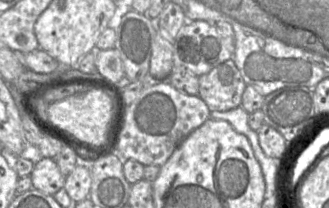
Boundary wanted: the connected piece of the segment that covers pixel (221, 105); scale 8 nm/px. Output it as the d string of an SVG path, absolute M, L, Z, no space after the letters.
M233 59L199 77L199 97L211 112L225 112L241 106L246 87Z

